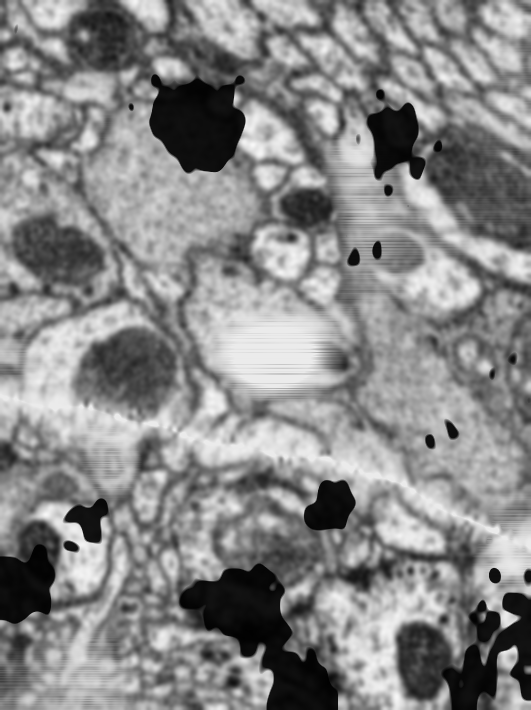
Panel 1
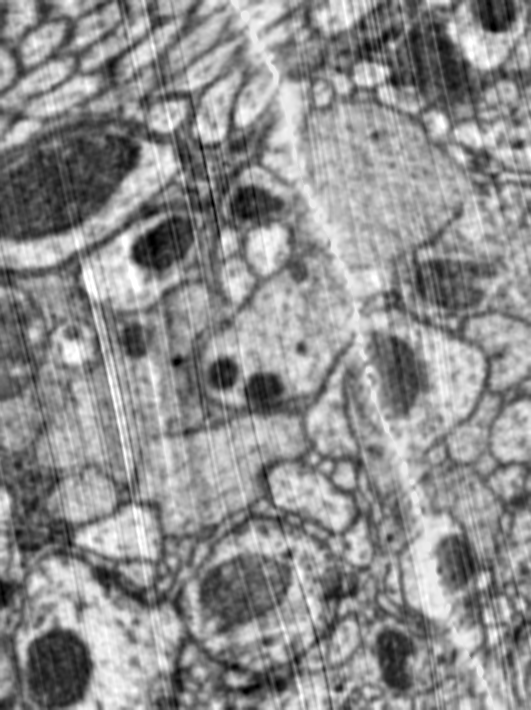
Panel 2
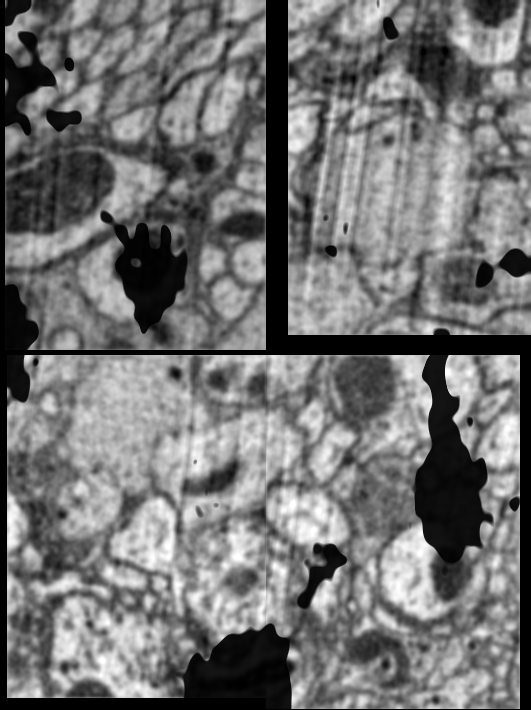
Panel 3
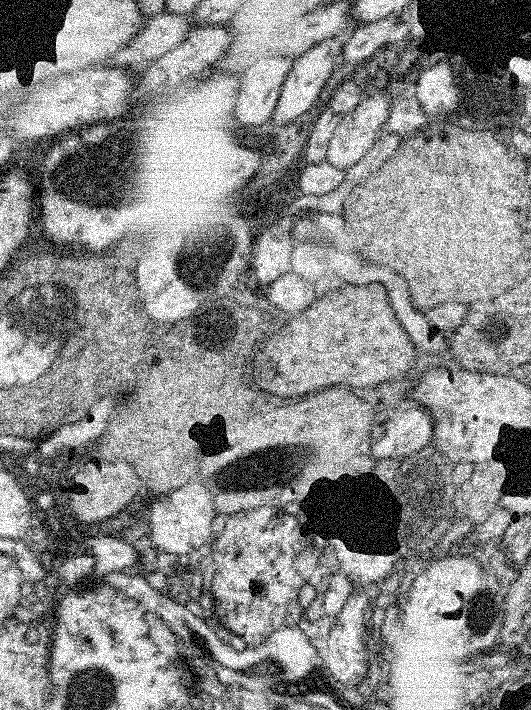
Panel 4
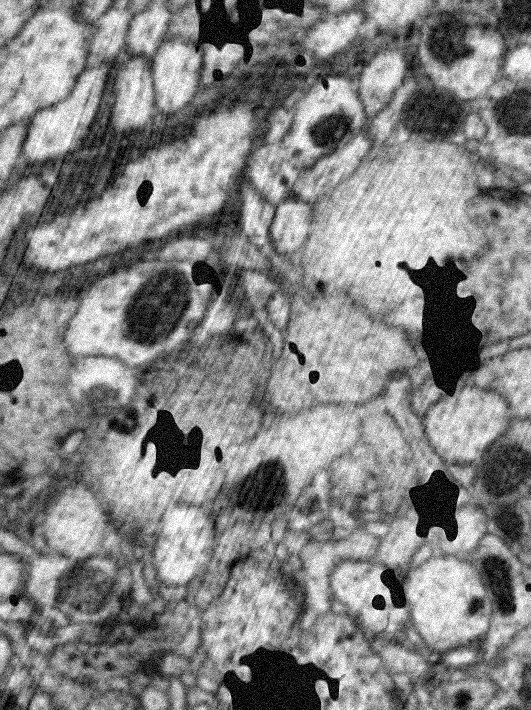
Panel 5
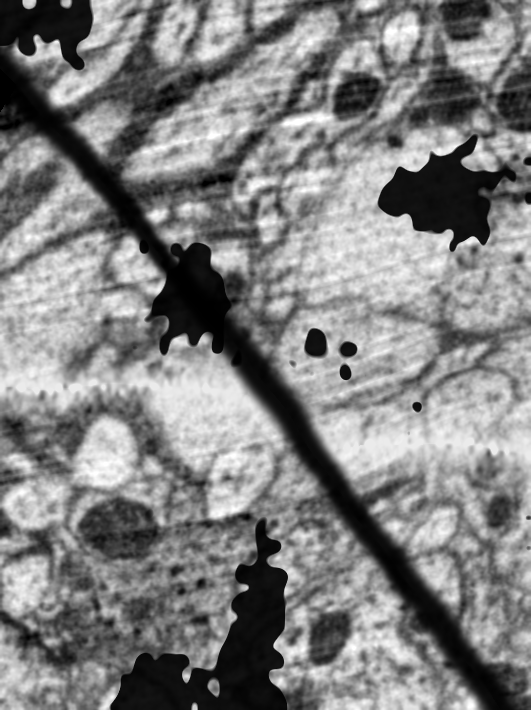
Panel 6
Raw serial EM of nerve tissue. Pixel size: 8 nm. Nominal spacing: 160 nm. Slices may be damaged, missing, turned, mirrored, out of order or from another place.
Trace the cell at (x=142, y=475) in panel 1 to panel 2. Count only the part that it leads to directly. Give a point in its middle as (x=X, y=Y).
(x=359, y=552)

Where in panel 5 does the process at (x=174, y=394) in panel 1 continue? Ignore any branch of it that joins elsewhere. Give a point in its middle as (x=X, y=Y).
(x=459, y=429)

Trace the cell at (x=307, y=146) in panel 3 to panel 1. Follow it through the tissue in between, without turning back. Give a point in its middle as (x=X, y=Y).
(x=261, y=134)

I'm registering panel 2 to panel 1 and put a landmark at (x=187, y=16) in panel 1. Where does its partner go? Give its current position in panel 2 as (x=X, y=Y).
(x=348, y=14)

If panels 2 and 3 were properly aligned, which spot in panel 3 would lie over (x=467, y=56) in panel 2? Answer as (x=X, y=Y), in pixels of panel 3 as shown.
(x=461, y=57)

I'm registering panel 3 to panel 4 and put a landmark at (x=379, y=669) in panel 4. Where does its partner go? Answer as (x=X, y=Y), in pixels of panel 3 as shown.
(x=364, y=644)

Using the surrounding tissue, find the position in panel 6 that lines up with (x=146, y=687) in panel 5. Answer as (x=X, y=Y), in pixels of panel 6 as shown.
(x=165, y=631)

